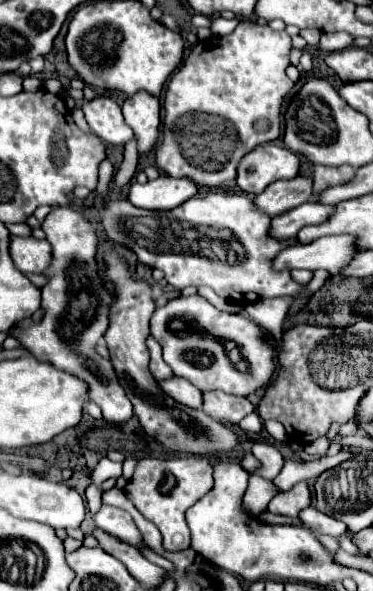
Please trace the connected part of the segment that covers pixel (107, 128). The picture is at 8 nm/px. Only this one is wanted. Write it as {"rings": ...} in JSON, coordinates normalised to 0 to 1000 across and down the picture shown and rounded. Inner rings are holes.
{"rings":[[[290,162],[225,173],[220,190],[241,220],[284,244],[338,244],[359,230],[349,213],[332,206],[322,179]]]}

